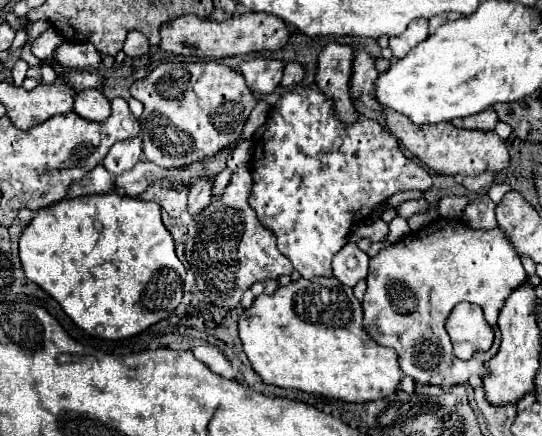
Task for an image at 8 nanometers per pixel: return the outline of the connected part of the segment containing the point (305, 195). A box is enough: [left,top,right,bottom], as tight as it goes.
[252,84,432,278]

